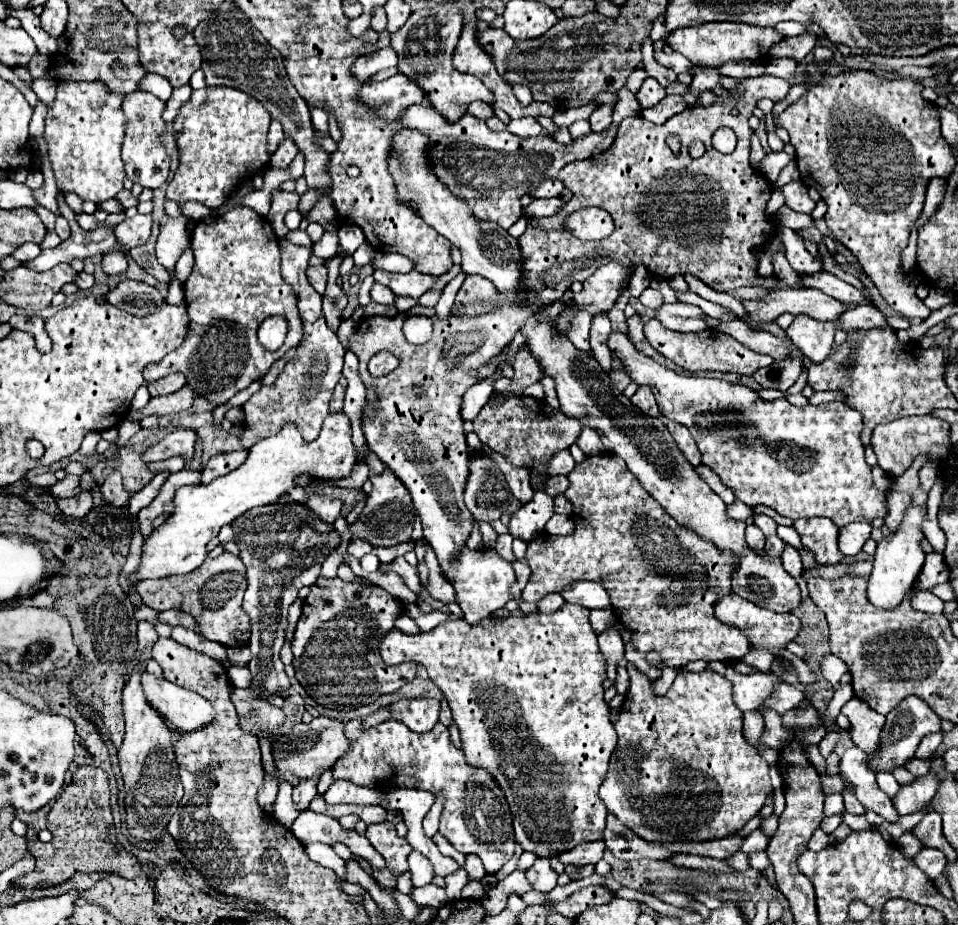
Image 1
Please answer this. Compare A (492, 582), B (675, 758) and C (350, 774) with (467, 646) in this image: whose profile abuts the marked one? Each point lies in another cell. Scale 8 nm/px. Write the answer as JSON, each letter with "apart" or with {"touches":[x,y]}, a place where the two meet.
{"A":{"touches":[478,622]},"B":{"touches":[607,770]},"C":{"touches":[498,787]}}

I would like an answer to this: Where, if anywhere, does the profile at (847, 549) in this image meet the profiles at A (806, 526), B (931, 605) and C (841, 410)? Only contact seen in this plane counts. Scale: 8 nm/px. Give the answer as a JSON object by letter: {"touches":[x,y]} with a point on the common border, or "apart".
{"A":{"touches":[837,544]},"B":"apart","C":{"touches":[854,522]}}

